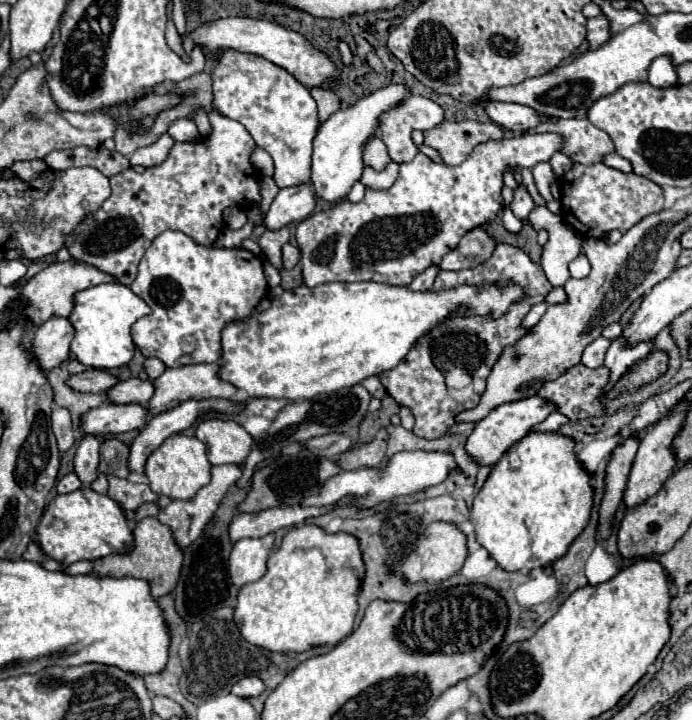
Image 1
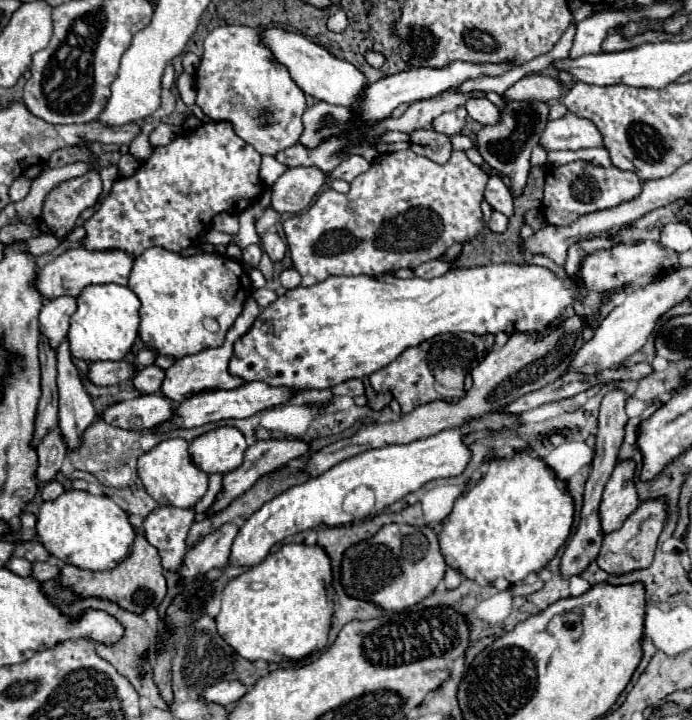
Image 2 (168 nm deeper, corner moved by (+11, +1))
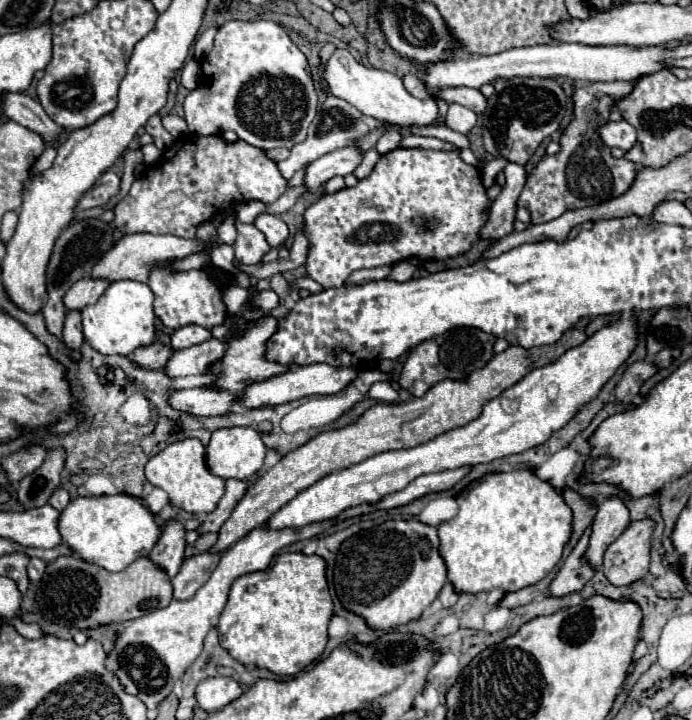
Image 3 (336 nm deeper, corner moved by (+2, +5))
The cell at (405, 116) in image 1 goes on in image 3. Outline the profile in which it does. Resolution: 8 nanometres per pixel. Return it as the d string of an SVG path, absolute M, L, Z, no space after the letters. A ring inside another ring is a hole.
M450 105L446 115L446 125L458 133L468 133L476 123L476 113L462 107L462 105Z

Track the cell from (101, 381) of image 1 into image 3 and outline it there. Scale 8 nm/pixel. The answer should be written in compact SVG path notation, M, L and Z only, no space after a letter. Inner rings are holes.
M152 343L146 347L138 347L130 359L140 365L140 367L148 367L148 369L162 369L166 365L166 361L172 355L172 347L170 345L162 345L162 343Z

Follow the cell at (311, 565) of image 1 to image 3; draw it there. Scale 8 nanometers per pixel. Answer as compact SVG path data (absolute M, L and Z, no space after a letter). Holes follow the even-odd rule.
M282 553L268 569L246 573L232 583L228 603L218 621L220 645L242 665L256 665L280 677L294 677L316 661L328 643L328 623L332 619L332 597L326 581L326 563L318 555Z

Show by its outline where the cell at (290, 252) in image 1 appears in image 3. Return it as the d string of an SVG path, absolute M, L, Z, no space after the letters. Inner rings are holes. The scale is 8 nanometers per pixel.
M260 213L254 219L254 225L266 235L266 239L268 239L268 243L272 247L276 247L276 245L280 245L280 243L284 243L288 239L288 227L286 227L286 223L280 217L276 217L276 215Z

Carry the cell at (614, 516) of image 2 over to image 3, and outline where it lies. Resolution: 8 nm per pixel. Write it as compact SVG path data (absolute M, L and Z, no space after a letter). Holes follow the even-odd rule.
M606 499L592 521L590 543L584 553L588 565L598 571L602 567L602 555L608 545L630 525L630 513L622 499Z

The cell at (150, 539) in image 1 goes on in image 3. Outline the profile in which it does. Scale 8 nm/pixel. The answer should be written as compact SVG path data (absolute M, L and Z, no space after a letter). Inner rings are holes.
M68 555L46 565L46 571L38 583L36 601L46 621L60 627L86 631L138 619L154 609L166 607L172 601L172 585L170 577L148 557L136 559L120 573L110 573L100 565L80 559L78 555Z

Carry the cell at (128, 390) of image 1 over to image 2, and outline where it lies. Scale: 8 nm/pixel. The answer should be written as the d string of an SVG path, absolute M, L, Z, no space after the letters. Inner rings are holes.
M151 365L151 367L145 367L137 373L137 377L133 377L133 381L129 381L141 395L147 395L147 393L159 393L159 387L161 387L161 381L163 381L163 369Z

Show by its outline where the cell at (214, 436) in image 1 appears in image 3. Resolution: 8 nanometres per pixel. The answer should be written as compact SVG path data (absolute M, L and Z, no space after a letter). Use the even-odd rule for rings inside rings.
M224 427L212 433L210 445L206 447L206 463L210 473L222 479L252 481L264 465L266 445L260 439L260 433L250 427Z

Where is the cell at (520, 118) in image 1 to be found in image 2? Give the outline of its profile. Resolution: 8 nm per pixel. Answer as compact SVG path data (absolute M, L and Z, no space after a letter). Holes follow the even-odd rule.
M469 99L467 113L469 117L473 117L483 125L497 125L497 117L501 117L501 111L497 109L497 105L493 105L489 99Z

